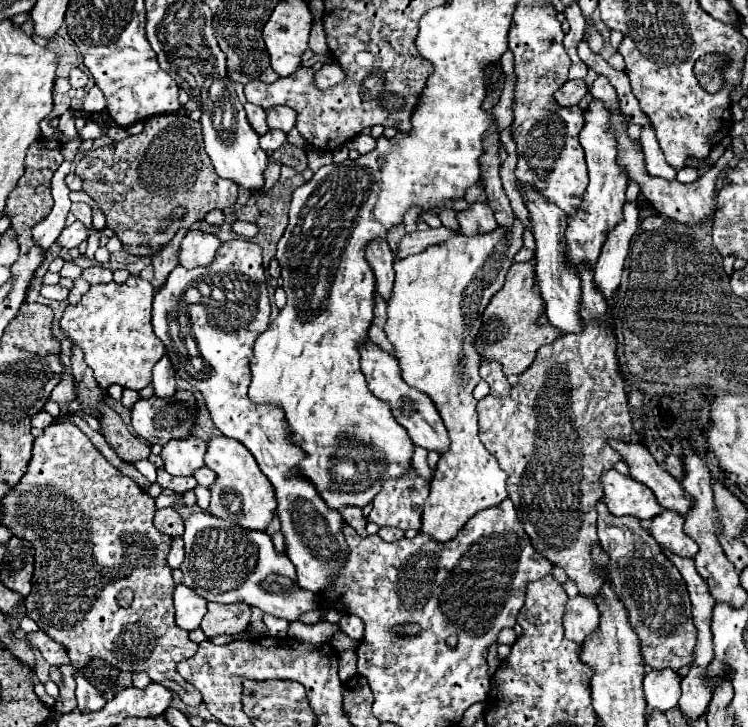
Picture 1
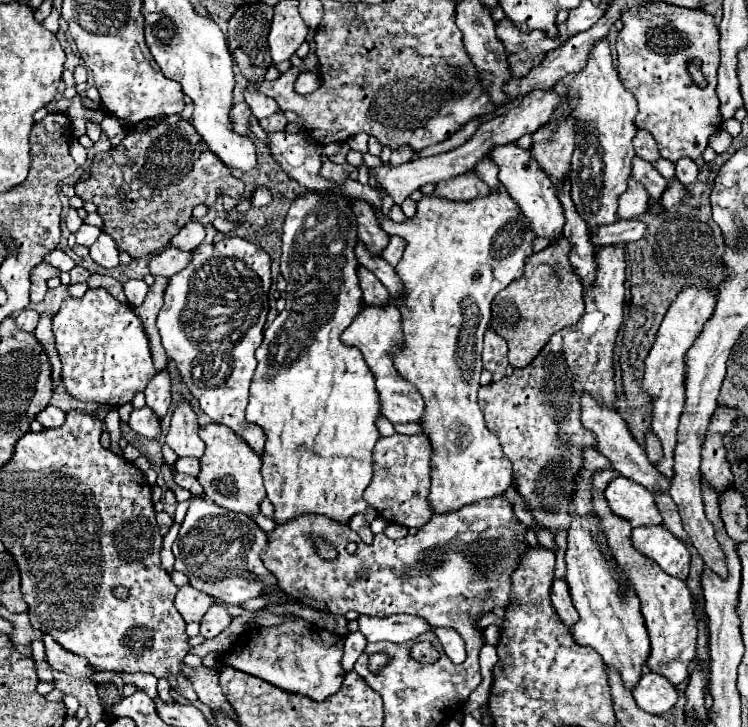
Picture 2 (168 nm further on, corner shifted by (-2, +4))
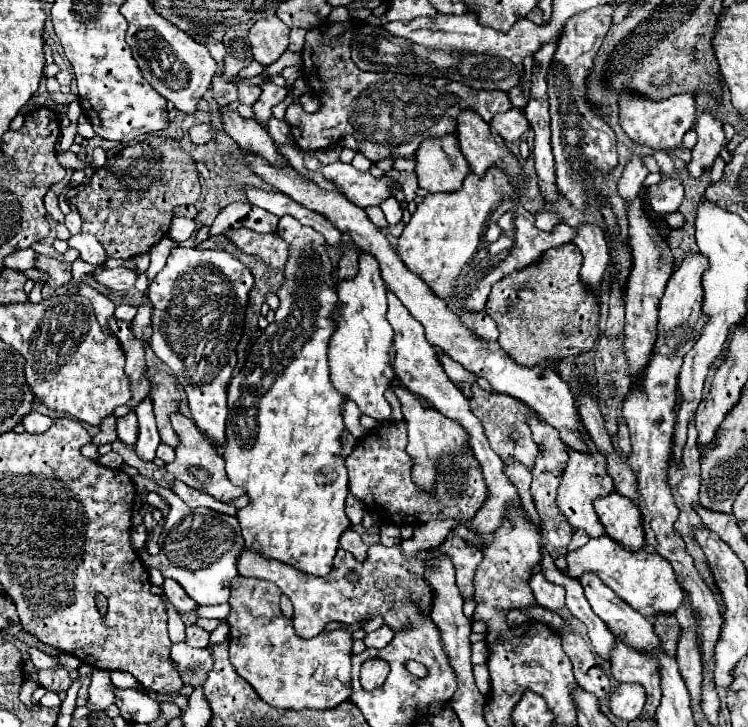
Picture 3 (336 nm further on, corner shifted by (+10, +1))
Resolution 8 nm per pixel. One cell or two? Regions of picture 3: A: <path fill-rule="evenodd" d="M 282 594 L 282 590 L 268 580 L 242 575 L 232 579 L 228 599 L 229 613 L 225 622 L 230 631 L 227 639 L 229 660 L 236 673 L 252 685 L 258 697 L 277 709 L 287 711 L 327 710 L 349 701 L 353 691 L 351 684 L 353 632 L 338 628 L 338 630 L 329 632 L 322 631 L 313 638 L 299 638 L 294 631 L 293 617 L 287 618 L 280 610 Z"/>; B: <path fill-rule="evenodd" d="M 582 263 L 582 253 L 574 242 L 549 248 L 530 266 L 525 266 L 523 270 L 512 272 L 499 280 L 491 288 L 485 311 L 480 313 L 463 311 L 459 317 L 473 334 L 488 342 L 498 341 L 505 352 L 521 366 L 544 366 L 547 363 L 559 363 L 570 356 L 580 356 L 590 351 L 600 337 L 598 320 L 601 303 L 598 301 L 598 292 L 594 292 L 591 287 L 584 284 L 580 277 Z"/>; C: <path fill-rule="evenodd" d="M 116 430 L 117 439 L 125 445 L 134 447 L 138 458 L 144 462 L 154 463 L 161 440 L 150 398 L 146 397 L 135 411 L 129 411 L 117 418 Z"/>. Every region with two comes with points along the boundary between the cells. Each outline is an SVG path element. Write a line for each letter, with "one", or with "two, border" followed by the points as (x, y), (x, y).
A: one
B: two, border (486, 311), (487, 315), (496, 324), (498, 331), (497, 340)
C: two, border (135, 411), (138, 430), (134, 446)

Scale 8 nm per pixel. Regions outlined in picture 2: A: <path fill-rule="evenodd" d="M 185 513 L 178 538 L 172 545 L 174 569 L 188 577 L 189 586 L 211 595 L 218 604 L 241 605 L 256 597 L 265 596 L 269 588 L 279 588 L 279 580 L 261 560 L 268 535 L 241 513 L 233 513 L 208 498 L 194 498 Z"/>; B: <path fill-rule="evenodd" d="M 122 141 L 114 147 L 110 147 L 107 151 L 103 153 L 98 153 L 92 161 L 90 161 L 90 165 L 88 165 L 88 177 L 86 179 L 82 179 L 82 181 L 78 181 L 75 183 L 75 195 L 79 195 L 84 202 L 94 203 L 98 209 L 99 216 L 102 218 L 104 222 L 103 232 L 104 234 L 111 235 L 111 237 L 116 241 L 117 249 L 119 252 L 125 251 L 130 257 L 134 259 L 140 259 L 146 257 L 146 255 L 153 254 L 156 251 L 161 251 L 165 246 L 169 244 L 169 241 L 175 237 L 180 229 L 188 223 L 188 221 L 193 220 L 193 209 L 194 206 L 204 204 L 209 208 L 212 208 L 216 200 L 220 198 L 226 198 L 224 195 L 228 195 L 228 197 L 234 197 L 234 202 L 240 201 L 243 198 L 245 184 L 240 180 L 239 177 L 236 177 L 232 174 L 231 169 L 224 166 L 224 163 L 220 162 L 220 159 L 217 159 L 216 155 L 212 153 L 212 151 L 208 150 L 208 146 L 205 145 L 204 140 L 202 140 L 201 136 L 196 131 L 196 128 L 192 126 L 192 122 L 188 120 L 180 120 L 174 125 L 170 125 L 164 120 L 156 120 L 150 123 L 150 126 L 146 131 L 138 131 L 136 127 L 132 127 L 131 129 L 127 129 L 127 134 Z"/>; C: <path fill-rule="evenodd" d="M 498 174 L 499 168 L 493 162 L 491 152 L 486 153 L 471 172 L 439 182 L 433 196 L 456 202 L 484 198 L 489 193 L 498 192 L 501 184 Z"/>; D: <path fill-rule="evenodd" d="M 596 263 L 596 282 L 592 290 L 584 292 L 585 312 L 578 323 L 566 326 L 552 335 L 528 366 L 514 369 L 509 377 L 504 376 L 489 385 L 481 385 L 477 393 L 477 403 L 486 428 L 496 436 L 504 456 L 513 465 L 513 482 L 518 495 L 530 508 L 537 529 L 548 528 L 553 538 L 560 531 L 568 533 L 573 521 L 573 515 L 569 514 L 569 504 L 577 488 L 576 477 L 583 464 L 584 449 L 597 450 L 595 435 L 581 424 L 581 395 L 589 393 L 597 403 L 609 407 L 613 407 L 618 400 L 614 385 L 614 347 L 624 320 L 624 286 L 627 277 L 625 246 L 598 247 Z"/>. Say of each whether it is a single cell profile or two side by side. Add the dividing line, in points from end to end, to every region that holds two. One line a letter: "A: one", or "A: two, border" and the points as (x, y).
A: one
B: one
C: two, border (471, 171), (482, 180), (493, 191)
D: one

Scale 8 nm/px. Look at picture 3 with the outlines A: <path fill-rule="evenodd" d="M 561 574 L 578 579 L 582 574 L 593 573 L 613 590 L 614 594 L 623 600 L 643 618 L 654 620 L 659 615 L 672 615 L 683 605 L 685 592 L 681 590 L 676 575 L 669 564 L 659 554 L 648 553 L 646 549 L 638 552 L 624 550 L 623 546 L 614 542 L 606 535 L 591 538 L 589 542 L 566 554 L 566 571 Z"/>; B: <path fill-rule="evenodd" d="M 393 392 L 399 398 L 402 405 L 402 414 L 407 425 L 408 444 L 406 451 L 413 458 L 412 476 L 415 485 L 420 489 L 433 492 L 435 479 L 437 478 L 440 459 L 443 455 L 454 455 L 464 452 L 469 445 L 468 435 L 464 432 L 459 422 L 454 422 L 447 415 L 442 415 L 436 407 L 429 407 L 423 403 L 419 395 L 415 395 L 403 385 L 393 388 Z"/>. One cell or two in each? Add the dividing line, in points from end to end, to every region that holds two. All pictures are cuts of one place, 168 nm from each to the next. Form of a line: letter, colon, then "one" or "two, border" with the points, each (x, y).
A: one
B: one

